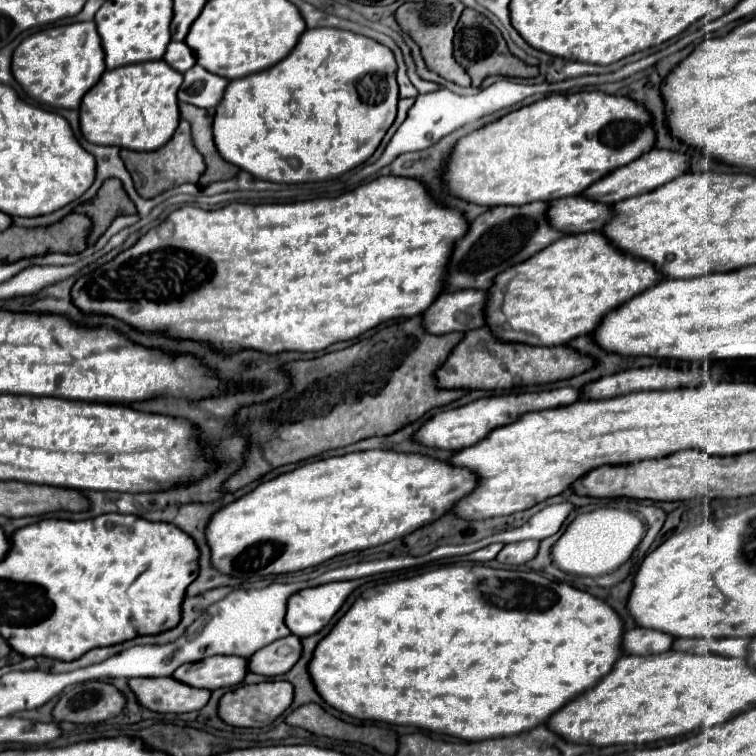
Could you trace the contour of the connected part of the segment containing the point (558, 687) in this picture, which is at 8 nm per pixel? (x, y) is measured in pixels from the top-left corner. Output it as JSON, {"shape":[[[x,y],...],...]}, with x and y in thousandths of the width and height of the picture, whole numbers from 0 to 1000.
{"shape":[[[601,745],[590,746],[577,754],[566,754],[540,767],[503,772],[503,775],[484,780],[479,788],[471,791],[466,804],[444,823],[437,839],[421,852],[407,886],[418,905],[421,918],[437,934],[442,934],[444,939],[466,950],[497,952],[497,955],[526,958],[526,960],[550,960],[550,963],[561,963],[569,968],[593,971],[608,979],[630,981],[630,979],[693,971],[696,966],[704,966],[706,960],[725,955],[725,950],[733,942],[738,942],[751,929],[757,929],[759,923],[765,923],[767,918],[788,907],[791,899],[796,899],[810,886],[815,873],[825,868],[823,839],[825,839],[825,820],[815,812],[815,807],[804,802],[799,794],[778,783],[762,780],[743,770],[741,772],[730,770],[704,754],[698,757],[696,754],[653,754],[646,749],[635,749],[632,745]]]}

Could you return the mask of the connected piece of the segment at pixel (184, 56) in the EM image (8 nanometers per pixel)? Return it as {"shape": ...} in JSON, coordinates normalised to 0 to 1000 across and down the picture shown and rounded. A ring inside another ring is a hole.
{"shape":[[[225,56],[217,79],[235,95],[246,95],[259,85],[257,69],[246,61],[246,56]]]}

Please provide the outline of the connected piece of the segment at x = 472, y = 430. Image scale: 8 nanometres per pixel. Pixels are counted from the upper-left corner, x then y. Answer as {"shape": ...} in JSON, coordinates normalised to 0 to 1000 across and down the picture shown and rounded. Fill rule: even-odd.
{"shape":[[[738,513],[728,519],[701,519],[701,521],[664,521],[664,524],[648,524],[648,526],[635,526],[627,529],[616,537],[587,542],[574,548],[566,558],[561,558],[550,574],[548,585],[566,590],[566,593],[582,593],[582,595],[608,595],[616,590],[630,587],[632,582],[640,579],[648,569],[680,558],[685,550],[696,545],[709,545],[709,542],[725,542],[725,540],[738,540],[738,537],[751,537],[762,532],[767,519],[762,513]]]}

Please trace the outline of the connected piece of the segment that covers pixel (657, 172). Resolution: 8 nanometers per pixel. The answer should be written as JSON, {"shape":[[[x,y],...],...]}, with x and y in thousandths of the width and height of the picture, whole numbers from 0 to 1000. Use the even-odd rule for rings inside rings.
{"shape":[[[860,198],[854,201],[854,206],[833,214],[833,220],[823,220],[823,225],[812,225],[812,230],[804,230],[802,235],[791,238],[786,246],[780,246],[780,251],[772,251],[770,257],[780,265],[788,267],[802,267],[802,270],[815,270],[825,262],[833,259],[844,259],[844,257],[854,257],[860,251],[868,251],[870,246],[878,246],[881,241],[907,230],[913,225],[913,206],[905,201],[892,201],[892,198]]]}

